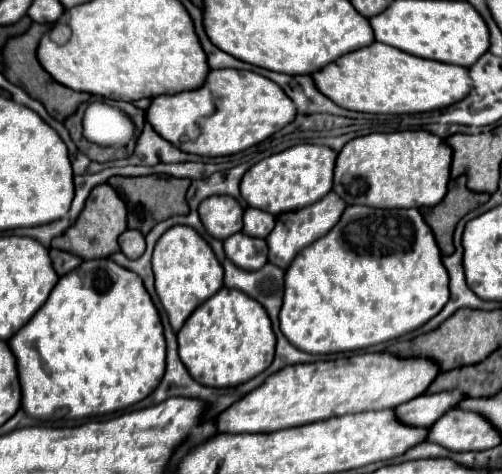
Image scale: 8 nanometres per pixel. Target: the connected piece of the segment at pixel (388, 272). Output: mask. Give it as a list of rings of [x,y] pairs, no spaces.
[[[347,206],[345,212],[341,214],[339,222],[319,240],[315,240],[311,246],[303,248],[295,260],[291,262],[291,266],[285,272],[285,292],[283,292],[283,306],[279,312],[279,320],[281,320],[281,332],[285,334],[285,338],[289,338],[289,342],[293,342],[293,346],[297,346],[299,350],[305,350],[309,354],[331,354],[331,352],[351,352],[351,350],[361,350],[373,344],[381,344],[393,338],[399,338],[407,332],[417,330],[419,326],[423,326],[425,322],[429,322],[429,318],[433,318],[435,314],[439,314],[441,306],[445,306],[447,298],[449,298],[449,276],[447,270],[441,262],[441,252],[437,248],[437,242],[431,234],[431,228],[425,224],[423,216],[419,214],[417,208],[407,208],[407,210],[377,210],[377,208],[369,208],[369,206]]]

